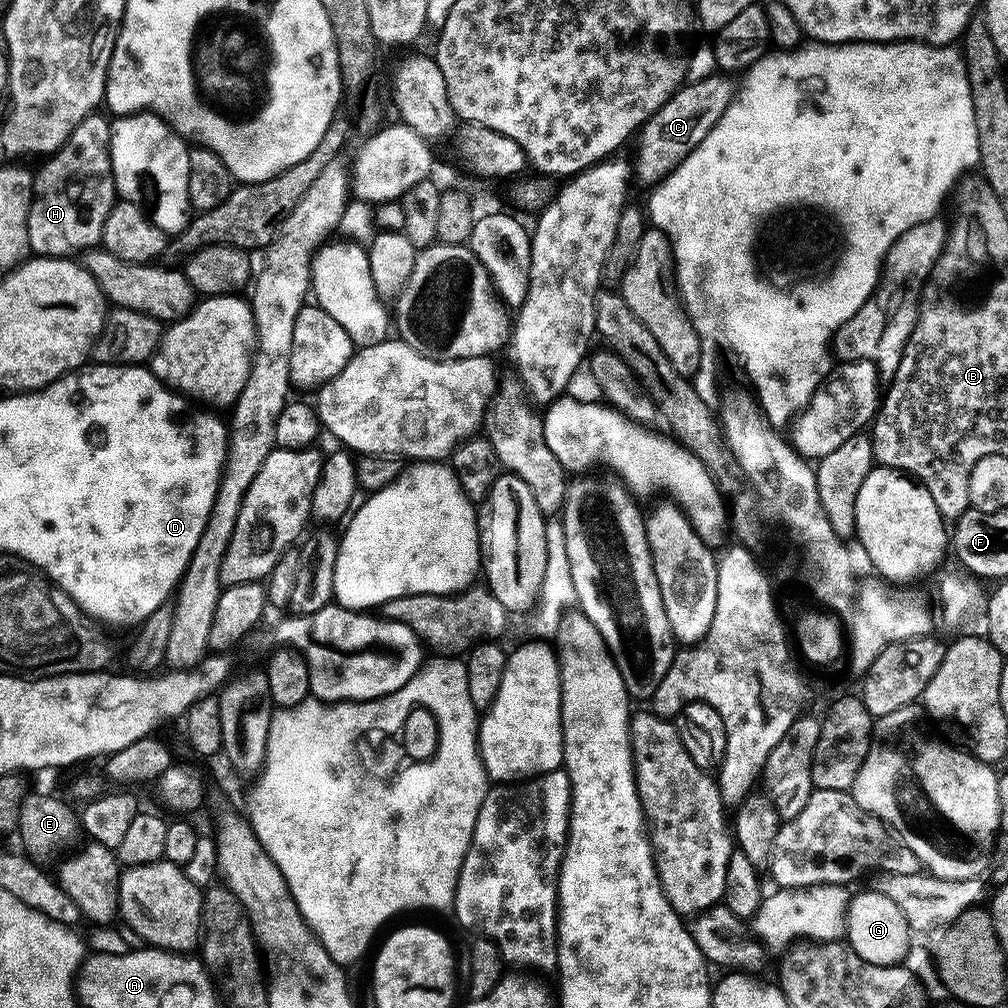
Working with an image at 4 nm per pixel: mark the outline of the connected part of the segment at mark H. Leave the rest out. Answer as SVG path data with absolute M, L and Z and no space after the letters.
M100 114L87 116L70 134L70 138L61 148L47 157L40 169L35 169L32 181L32 201L30 214L26 222L26 234L30 234L32 252L40 258L72 258L95 249L102 241L104 223L110 214L112 205L118 199L116 180L112 177L114 161L108 147L112 141L109 121Z

